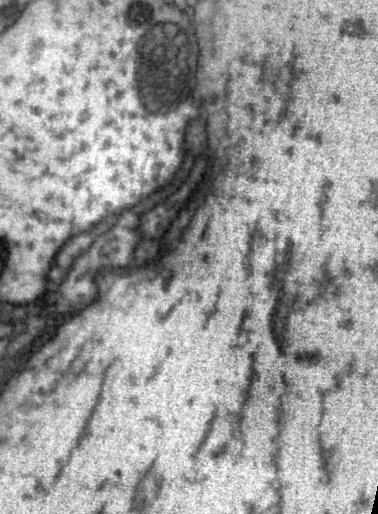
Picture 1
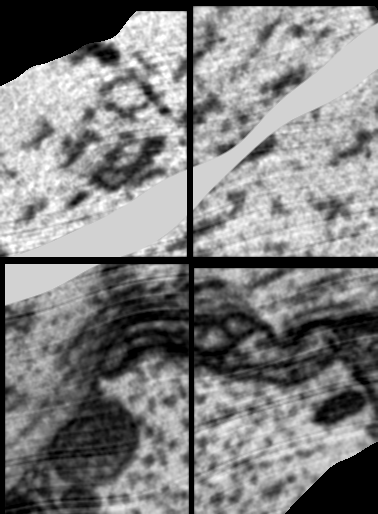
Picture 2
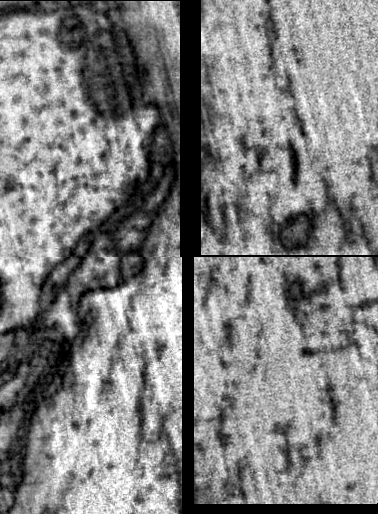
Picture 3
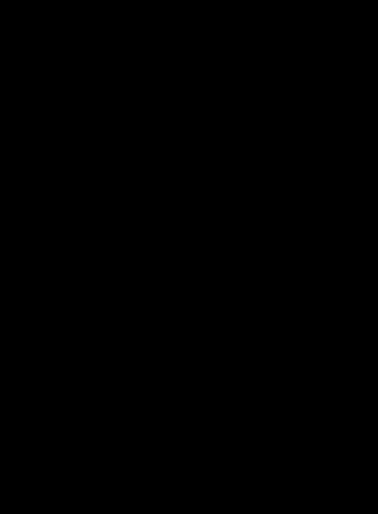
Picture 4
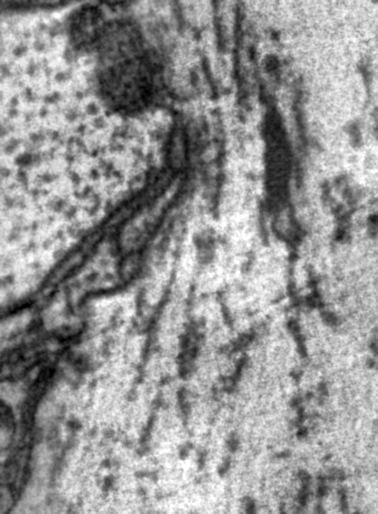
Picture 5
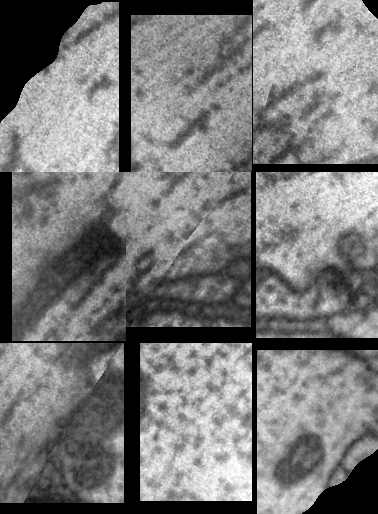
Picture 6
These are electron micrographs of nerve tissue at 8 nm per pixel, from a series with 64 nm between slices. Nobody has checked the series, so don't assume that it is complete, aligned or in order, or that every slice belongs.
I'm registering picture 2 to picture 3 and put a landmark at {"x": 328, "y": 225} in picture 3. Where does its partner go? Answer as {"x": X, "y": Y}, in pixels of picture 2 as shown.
{"x": 83, "y": 158}

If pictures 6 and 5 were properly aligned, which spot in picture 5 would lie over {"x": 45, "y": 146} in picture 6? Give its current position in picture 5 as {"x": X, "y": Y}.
{"x": 368, "y": 246}

